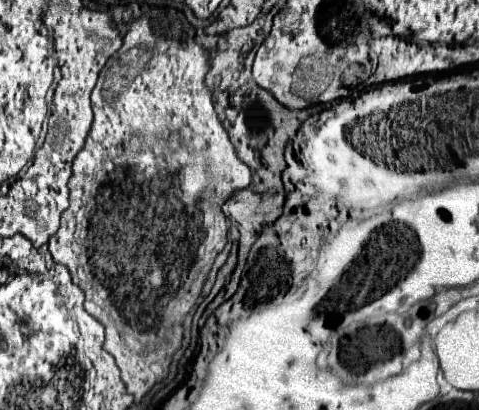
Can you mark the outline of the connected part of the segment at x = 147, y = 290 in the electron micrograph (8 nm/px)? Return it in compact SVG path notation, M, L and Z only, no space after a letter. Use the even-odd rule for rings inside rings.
M137 19L131 23L129 33L123 39L121 49L107 61L103 71L99 73L97 85L91 95L91 105L93 105L93 127L89 131L85 147L77 153L73 161L73 177L69 183L71 189L71 205L69 209L61 215L61 227L57 235L49 239L49 251L57 263L63 263L69 267L73 281L85 291L87 301L85 307L87 311L105 325L105 323L115 323L115 327L123 327L123 337L131 337L133 343L139 343L143 351L167 351L175 353L181 345L183 339L183 317L195 303L197 295L201 293L203 281L207 279L207 273L215 261L215 255L225 247L227 243L227 219L221 213L221 205L227 201L227 197L243 189L251 183L251 171L249 167L237 159L235 149L227 137L227 131L223 129L213 103L211 103L211 91L205 87L205 73L207 73L207 53L201 49L201 45L193 41L179 41L179 25L175 25L173 33L169 37L157 37L151 31L151 25L147 19ZM173 133L181 133L177 145L173 145Z

